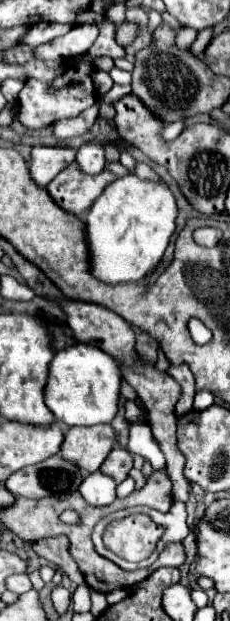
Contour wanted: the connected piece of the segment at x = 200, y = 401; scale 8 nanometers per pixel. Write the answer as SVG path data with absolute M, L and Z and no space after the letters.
M199 391L199 393L195 393L195 405L193 405L193 409L205 411L209 405L213 405L213 395L211 395L209 391Z

